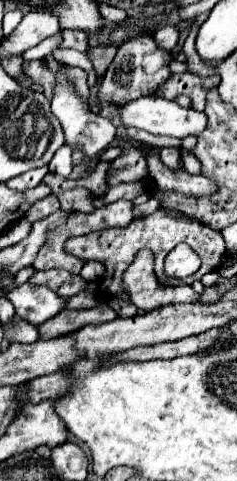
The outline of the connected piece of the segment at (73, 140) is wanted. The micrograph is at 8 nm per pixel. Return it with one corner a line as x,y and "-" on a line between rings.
64,68
56,74
56,80
54,80
54,96
52,96
52,112
54,116
60,120
62,128
64,128
64,134
66,134
66,144
72,148
72,150
80,150
84,154
84,160
90,164
90,162
96,162
100,158
100,152
104,152
116,138
116,128
110,120
94,114
90,110
90,104
86,100
82,100
76,92
74,92
74,86
70,84
68,80
68,74
64,72

